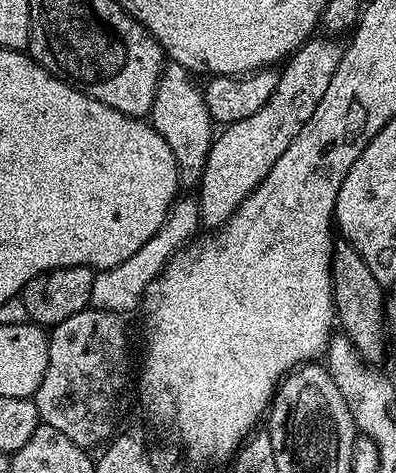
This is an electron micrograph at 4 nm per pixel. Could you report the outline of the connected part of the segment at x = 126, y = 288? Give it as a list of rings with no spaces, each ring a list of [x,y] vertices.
[[[184,197],[173,202],[173,207],[159,231],[155,231],[155,235],[151,235],[151,239],[147,239],[147,243],[143,243],[143,247],[139,247],[135,255],[131,255],[131,259],[123,259],[123,263],[115,267],[94,272],[91,283],[92,308],[129,315],[132,309],[134,312],[140,306],[149,284],[164,271],[165,265],[173,256],[194,240],[199,231],[197,228],[202,228],[200,204],[194,198],[192,201],[191,198]]]

